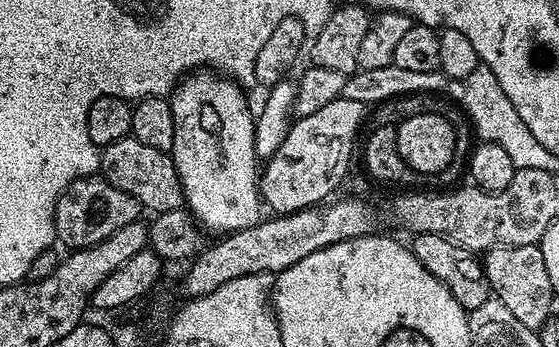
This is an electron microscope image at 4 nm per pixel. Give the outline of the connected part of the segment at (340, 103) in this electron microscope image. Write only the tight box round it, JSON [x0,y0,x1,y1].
[258,96,366,215]

